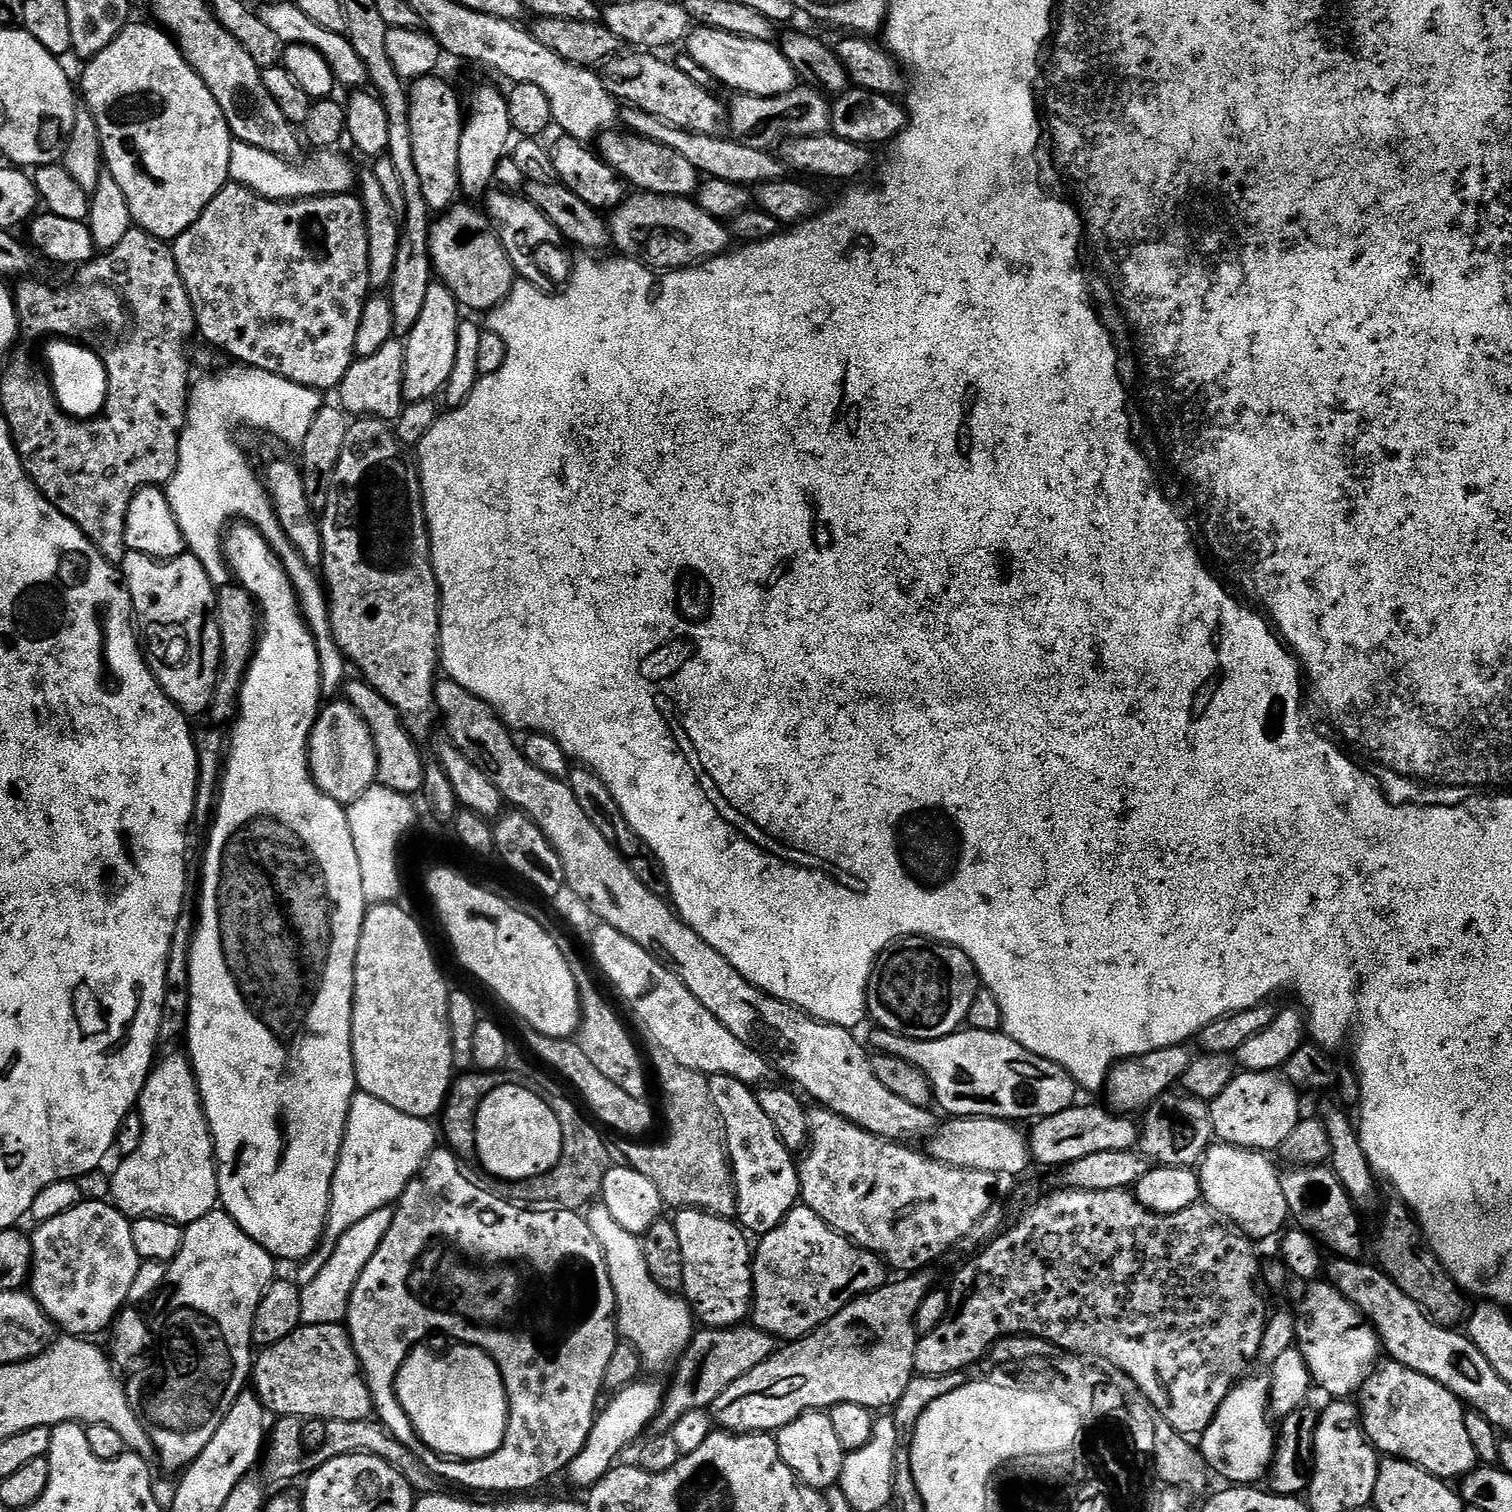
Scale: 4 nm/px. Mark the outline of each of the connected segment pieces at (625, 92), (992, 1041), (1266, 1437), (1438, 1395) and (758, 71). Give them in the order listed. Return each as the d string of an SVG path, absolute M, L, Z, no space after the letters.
M630 50L619 56L612 56L598 70L604 88L617 101L628 102L644 113L674 126L673 129L700 136L725 135L730 126L727 107L725 105L723 107L702 85L684 71L656 56L659 55L646 50Z
M965 1027L958 1032L951 1032L937 1040L911 1040L905 1036L895 1036L885 1028L873 1031L871 1047L877 1053L885 1056L897 1056L910 1062L918 1070L922 1070L928 1079L930 1092L936 1095L936 1100L952 1118L991 1118L994 1120L1010 1120L1013 1122L1035 1122L1043 1116L1056 1114L1073 1107L1077 1103L1078 1089L1072 1081L1072 1076L1062 1066L1026 1050L1018 1042L1014 1042L1003 1032L990 1030L974 1030Z
M1267 1375L1251 1376L1241 1379L1228 1393L1228 1397L1214 1414L1210 1426L1198 1440L1205 1465L1211 1471L1213 1468L1222 1479L1226 1480L1224 1482L1232 1486L1259 1485L1269 1475L1272 1455L1276 1453L1278 1432L1274 1424L1272 1428L1271 1422L1268 1421L1272 1382Z
M1395 1362L1381 1363L1358 1393L1358 1419L1377 1453L1405 1460L1445 1482L1456 1482L1478 1466L1464 1421L1465 1405L1446 1386Z
M701 26L693 27L686 37L688 56L704 72L709 72L720 84L736 94L745 96L781 96L797 87L794 66L785 58L775 43L751 40L726 30Z

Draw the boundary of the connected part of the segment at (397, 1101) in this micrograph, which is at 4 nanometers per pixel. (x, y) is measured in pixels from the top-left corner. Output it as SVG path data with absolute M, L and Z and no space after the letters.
M389 902L386 904L377 904L369 907L364 913L364 925L362 926L362 934L358 942L358 954L356 955L356 969L354 970L354 1002L352 1003L352 1057L354 1058L354 1070L356 1071L356 1086L359 1091L370 1094L374 1098L378 1098L378 1102L386 1102L386 1106L394 1106L394 1110L402 1110L402 1114L410 1114L414 1118L422 1118L427 1120L435 1117L437 1113L444 1107L444 1100L448 1096L448 1089L452 1086L454 1079L454 1065L452 1063L452 1035L450 1034L450 1026L448 1025L448 993L450 985L444 981L444 976L440 973L440 968L436 965L436 960L432 957L432 948L428 945L428 940L424 937L424 932L420 929L420 924L407 912L404 908L399 908L399 903Z

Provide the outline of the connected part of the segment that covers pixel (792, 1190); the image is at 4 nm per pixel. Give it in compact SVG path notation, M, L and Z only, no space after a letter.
M710 1076L708 1085L724 1124L726 1151L736 1186L738 1223L749 1233L756 1232L757 1237L765 1236L787 1218L788 1211L797 1207L800 1200L797 1161L778 1138L774 1122L766 1118L762 1106L758 1106L756 1092L749 1085L738 1082L736 1076Z

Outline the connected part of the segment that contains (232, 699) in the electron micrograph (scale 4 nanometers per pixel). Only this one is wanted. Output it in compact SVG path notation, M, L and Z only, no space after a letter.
M237 584L221 585L217 589L215 618L219 628L222 665L206 716L216 724L224 722L228 724L235 719L239 711L241 682L244 681L245 671L252 660L258 639L258 614L255 600Z

